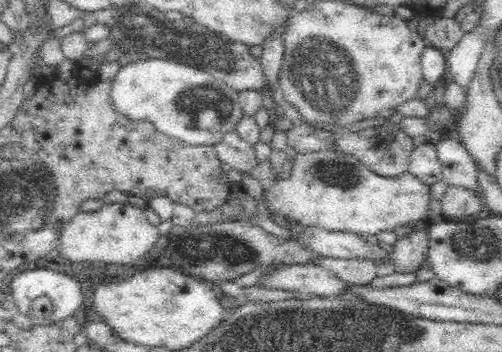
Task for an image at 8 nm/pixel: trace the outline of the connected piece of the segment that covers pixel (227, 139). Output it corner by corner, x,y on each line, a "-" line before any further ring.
235,131
226,133
219,144
214,145
214,151
221,163
227,163
231,169
248,173
260,164
254,145
246,143

